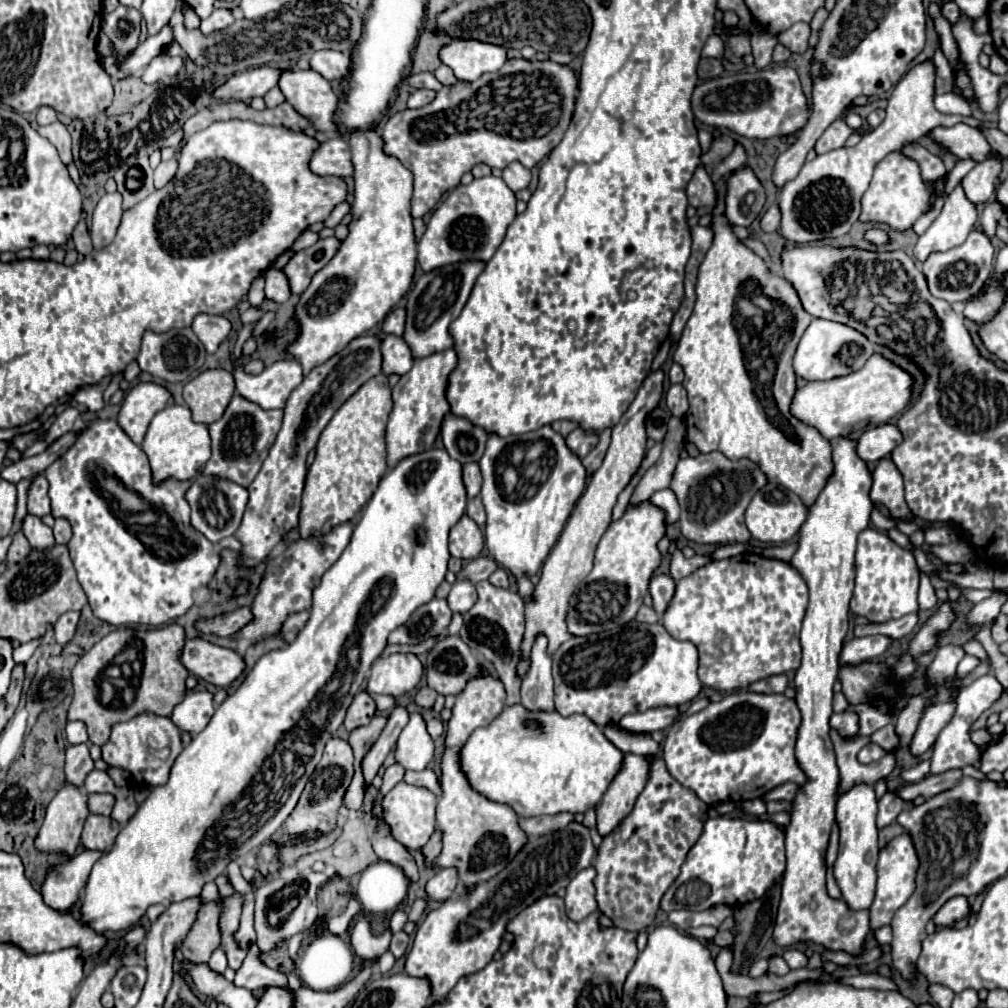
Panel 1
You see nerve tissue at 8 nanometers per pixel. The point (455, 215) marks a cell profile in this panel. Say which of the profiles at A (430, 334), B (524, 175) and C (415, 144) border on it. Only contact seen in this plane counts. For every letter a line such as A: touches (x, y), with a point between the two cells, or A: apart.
A: touches (455, 263)
B: touches (507, 185)
C: touches (444, 197)

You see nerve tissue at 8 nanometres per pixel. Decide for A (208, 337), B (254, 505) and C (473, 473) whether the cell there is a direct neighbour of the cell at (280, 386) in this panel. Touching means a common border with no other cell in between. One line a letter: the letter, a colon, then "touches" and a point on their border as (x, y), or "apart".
A: apart
B: touches (292, 391)
C: apart

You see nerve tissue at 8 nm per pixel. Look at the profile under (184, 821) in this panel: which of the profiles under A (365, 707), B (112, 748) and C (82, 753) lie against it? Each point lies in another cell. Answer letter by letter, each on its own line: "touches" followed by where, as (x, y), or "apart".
A: touches (349, 705)
B: touches (169, 771)
C: apart

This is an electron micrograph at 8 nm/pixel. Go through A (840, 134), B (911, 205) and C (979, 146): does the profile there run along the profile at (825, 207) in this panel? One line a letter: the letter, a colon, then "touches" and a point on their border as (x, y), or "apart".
A: touches (831, 149)
B: touches (871, 179)
C: touches (953, 125)

